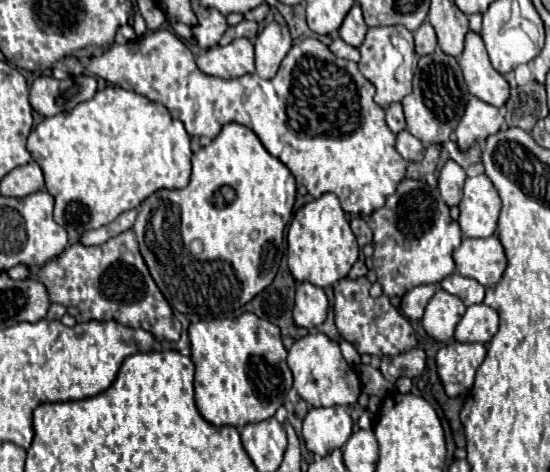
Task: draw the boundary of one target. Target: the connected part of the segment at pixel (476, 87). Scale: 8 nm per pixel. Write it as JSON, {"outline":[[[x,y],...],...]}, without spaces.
{"outline":[[[469,32],[465,38],[465,50],[459,58],[465,84],[473,96],[477,96],[485,104],[493,104],[497,108],[505,106],[509,100],[509,84],[507,80],[491,66],[487,50],[479,34]]]}

